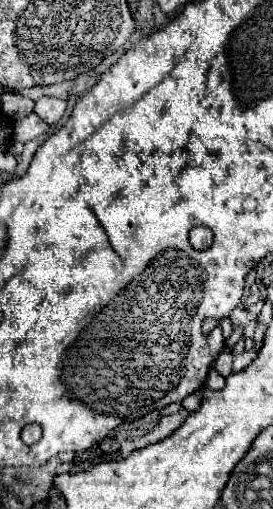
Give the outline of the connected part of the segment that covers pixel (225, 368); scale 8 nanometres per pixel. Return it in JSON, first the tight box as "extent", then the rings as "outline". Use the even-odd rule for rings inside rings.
{"extent":[213,348,233,376],"outline":[[[223,348],[213,364],[213,368],[221,374],[221,376],[229,376],[231,374],[231,364],[233,364],[233,350],[231,348]]]}

